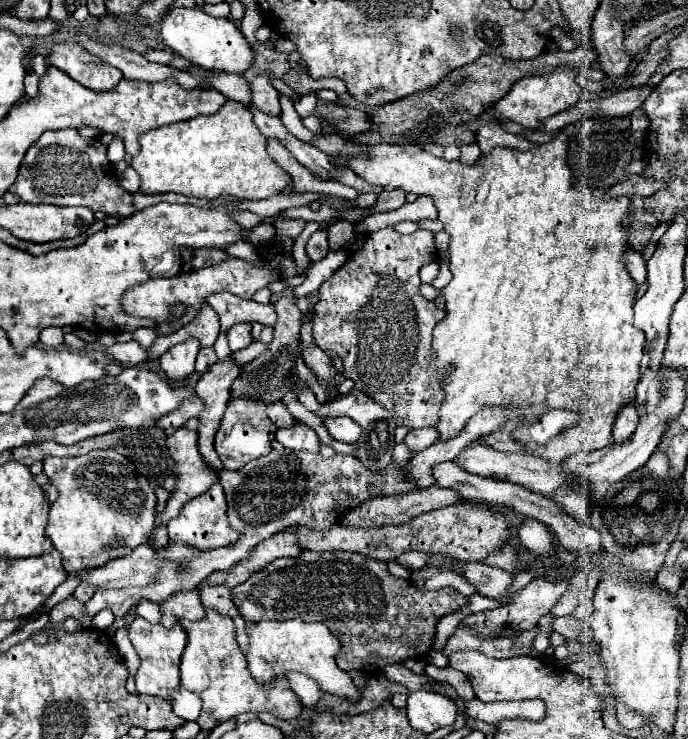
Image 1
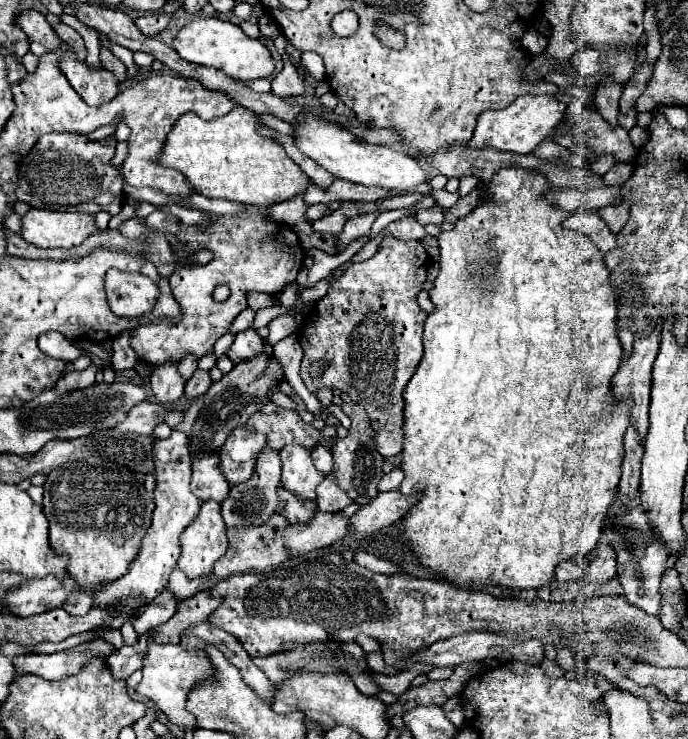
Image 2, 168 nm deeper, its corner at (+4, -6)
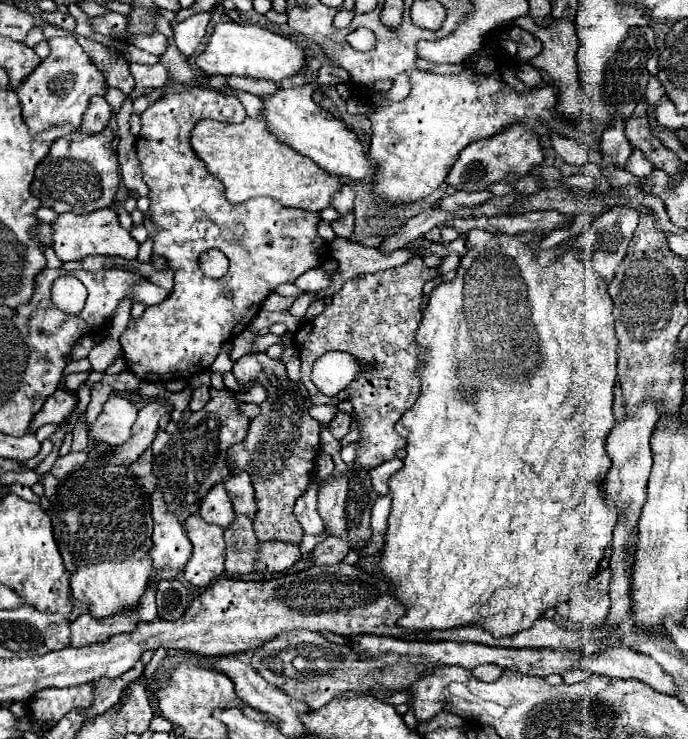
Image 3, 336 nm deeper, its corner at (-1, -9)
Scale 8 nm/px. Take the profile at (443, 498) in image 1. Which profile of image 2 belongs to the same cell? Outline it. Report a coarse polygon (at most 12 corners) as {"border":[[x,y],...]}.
{"border":[[316,511],[284,533],[292,555],[338,543],[348,517]]}

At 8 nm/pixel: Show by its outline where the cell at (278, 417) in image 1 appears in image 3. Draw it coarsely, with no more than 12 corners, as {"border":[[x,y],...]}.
{"border":[[265,352],[233,374],[269,390],[231,470],[251,474],[259,540],[301,542],[293,504],[321,424],[309,394]]}

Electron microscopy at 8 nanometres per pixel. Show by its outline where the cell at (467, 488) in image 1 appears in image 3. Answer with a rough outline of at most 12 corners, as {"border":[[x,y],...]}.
{"border":[[611,570],[585,582],[569,598],[569,620],[599,628],[609,612]]}

